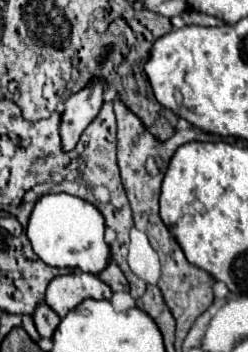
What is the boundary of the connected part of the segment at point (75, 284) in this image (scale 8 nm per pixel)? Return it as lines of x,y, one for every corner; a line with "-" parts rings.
73,272
67,276
57,276
47,286
45,302
65,318
69,310
79,306
87,298
95,300
109,300
113,296
111,288
99,280
99,276
89,272

